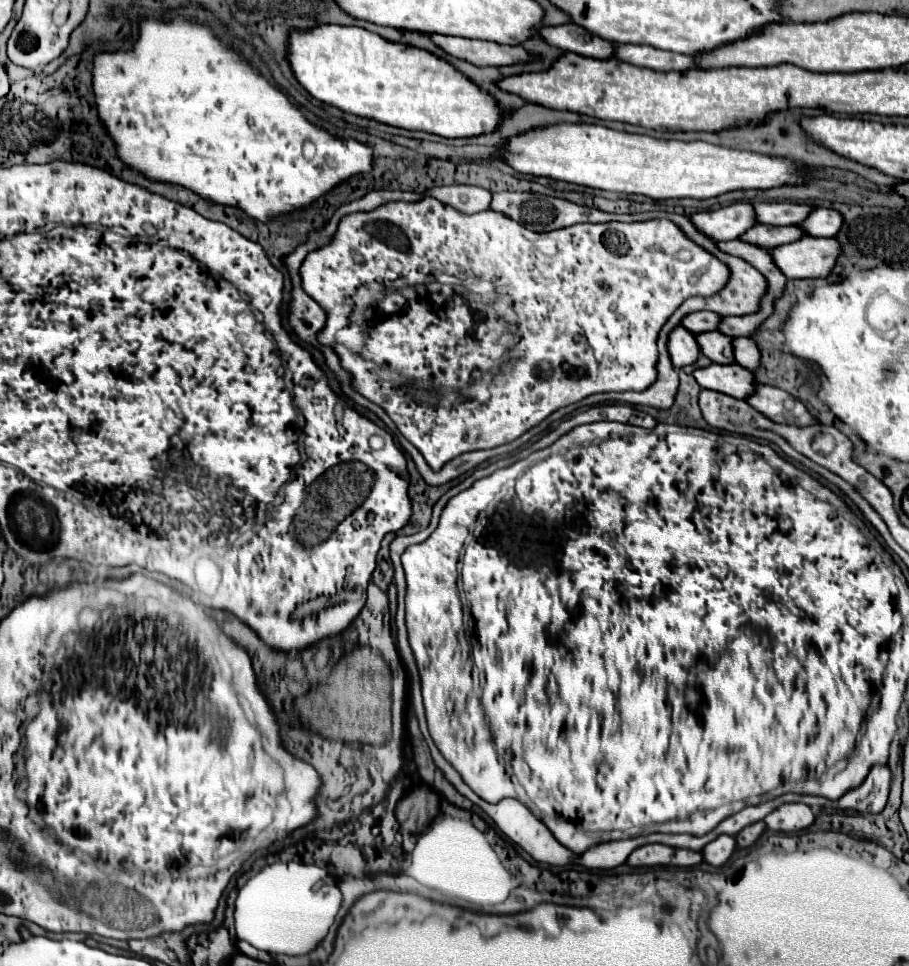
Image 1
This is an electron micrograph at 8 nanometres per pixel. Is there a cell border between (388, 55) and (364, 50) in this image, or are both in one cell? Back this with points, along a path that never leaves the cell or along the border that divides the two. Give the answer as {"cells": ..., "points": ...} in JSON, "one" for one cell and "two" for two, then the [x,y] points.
{"cells":"one","points":[[376,48]]}

